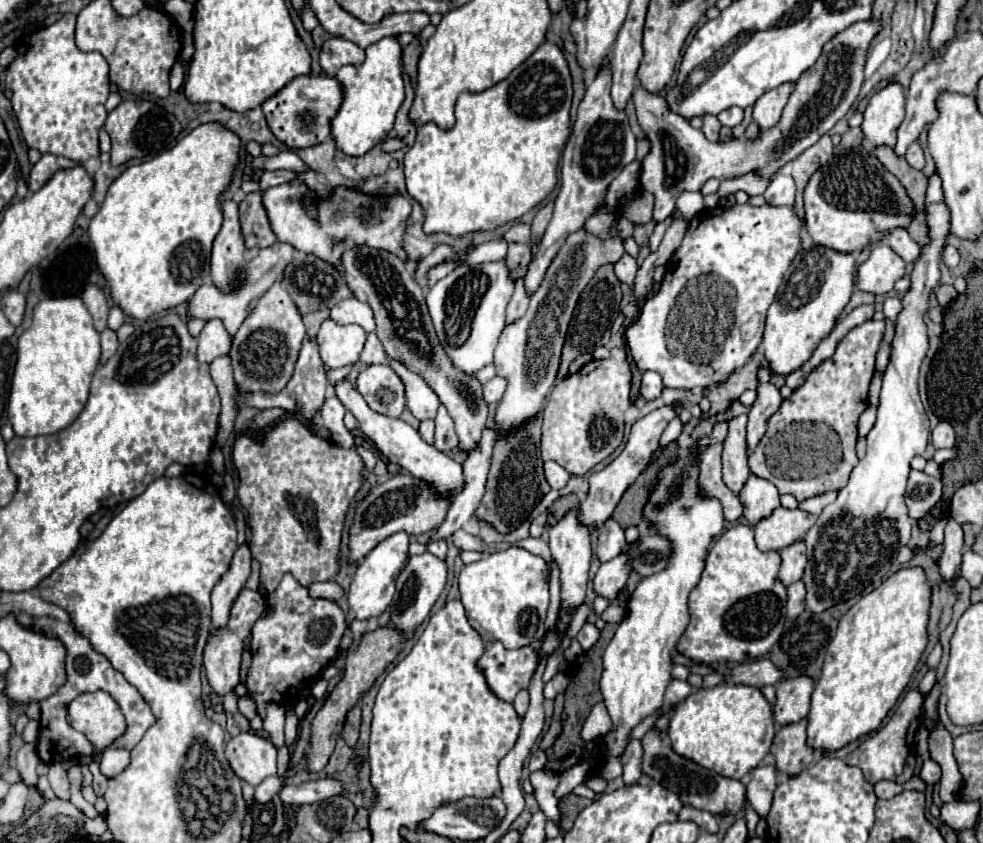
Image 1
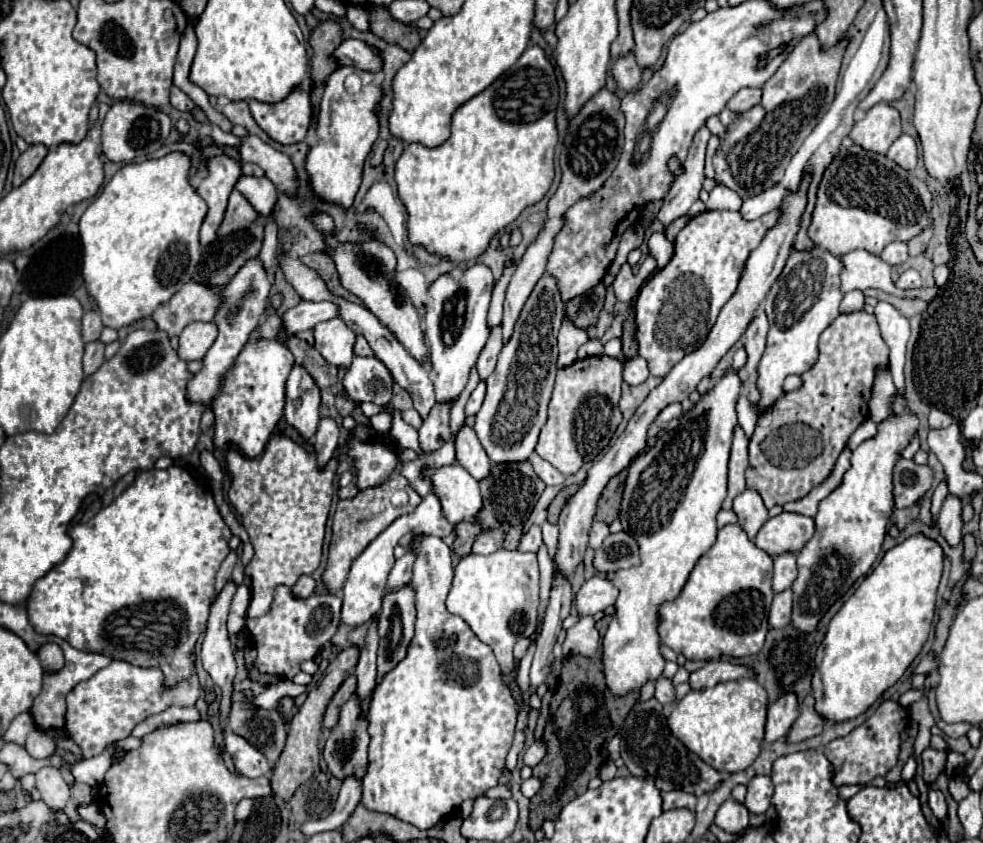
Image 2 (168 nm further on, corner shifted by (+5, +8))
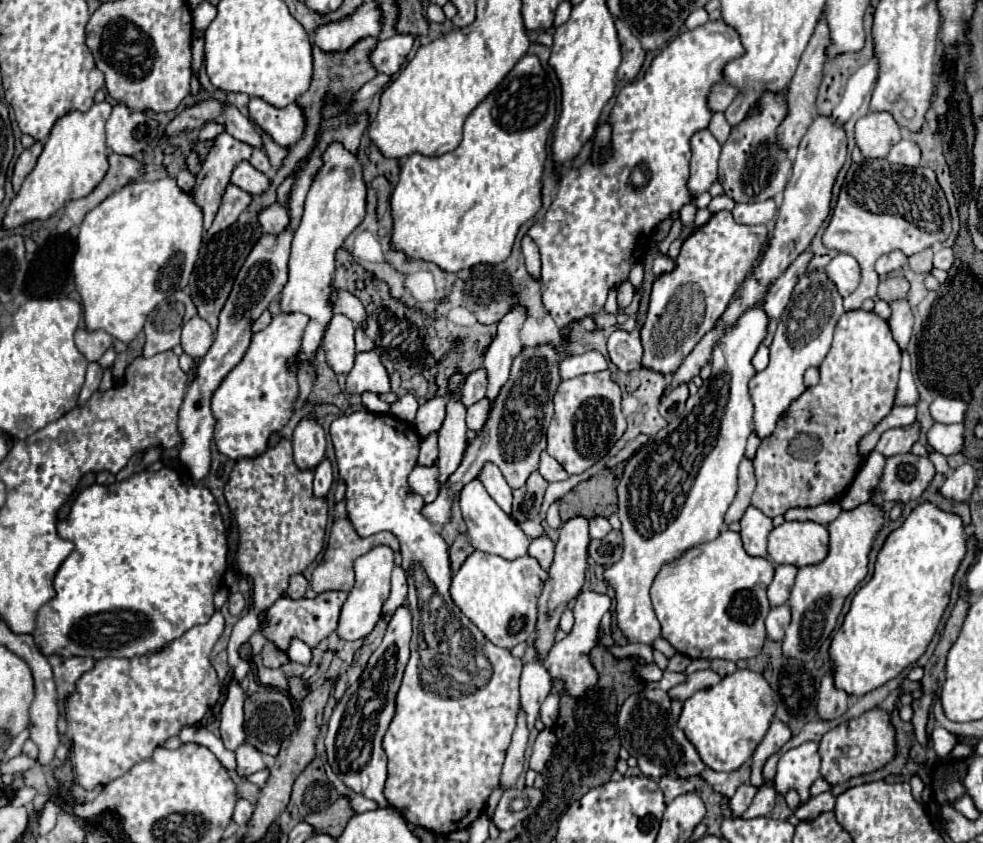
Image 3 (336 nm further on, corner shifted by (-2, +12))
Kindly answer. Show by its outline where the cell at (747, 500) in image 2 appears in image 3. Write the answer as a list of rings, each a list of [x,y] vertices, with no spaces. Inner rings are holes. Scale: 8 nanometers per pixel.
[[[750,507],[742,521],[742,543],[744,543],[744,549],[748,555],[752,557],[768,557],[768,551],[766,551],[766,539],[770,535],[770,531],[774,529],[772,525],[772,519],[766,517],[760,509],[754,509]]]

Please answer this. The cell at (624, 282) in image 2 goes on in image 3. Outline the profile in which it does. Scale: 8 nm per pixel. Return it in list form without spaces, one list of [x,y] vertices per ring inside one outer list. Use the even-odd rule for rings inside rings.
[[[626,283],[626,285],[620,285],[618,287],[618,309],[626,309],[630,303],[632,303],[632,297],[634,297],[634,291],[632,291],[632,285]]]

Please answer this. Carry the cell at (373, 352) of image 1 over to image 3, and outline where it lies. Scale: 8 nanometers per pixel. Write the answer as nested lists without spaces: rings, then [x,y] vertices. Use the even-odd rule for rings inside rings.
[[[356,329],[356,351],[360,353],[360,351],[370,351],[370,349],[374,349],[374,343],[366,337],[366,333],[364,333],[364,329]]]

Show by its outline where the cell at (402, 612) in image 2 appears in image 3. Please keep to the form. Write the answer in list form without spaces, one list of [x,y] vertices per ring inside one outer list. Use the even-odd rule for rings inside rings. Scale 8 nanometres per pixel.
[[[400,607],[392,617],[380,647],[372,653],[366,669],[362,671],[358,681],[346,689],[344,697],[334,707],[326,735],[328,763],[336,773],[336,777],[342,779],[352,791],[376,801],[382,807],[391,807],[382,793],[386,783],[386,761],[388,761],[382,749],[382,737],[396,713],[396,693],[400,689],[404,667],[410,659],[408,649],[410,637],[412,637],[410,611],[406,607]]]

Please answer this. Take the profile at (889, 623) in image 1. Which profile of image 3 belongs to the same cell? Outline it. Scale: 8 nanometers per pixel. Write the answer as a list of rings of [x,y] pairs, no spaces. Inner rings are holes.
[[[926,501],[914,507],[904,523],[886,537],[882,549],[876,555],[872,579],[854,595],[850,611],[830,645],[834,683],[838,689],[850,695],[864,695],[868,691],[874,691],[876,687],[898,677],[902,669],[910,667],[926,651],[944,609],[950,603],[952,581],[966,555],[964,535],[966,531],[960,515],[942,511],[938,505]]]

